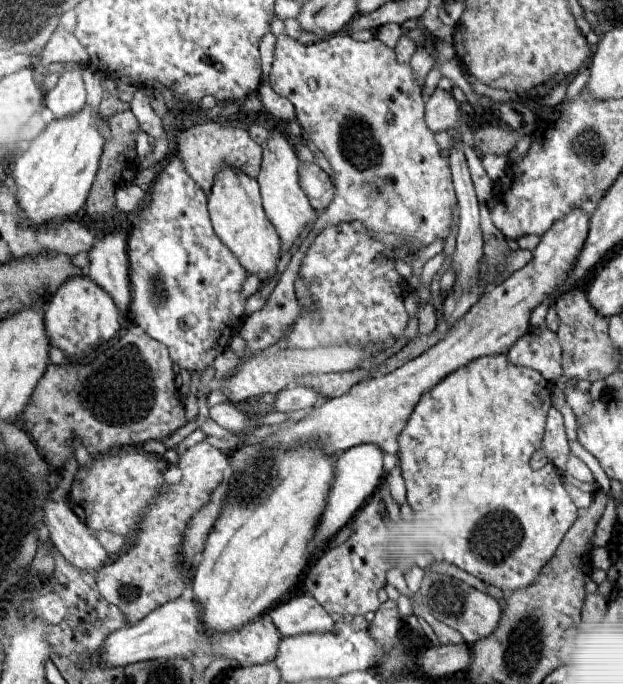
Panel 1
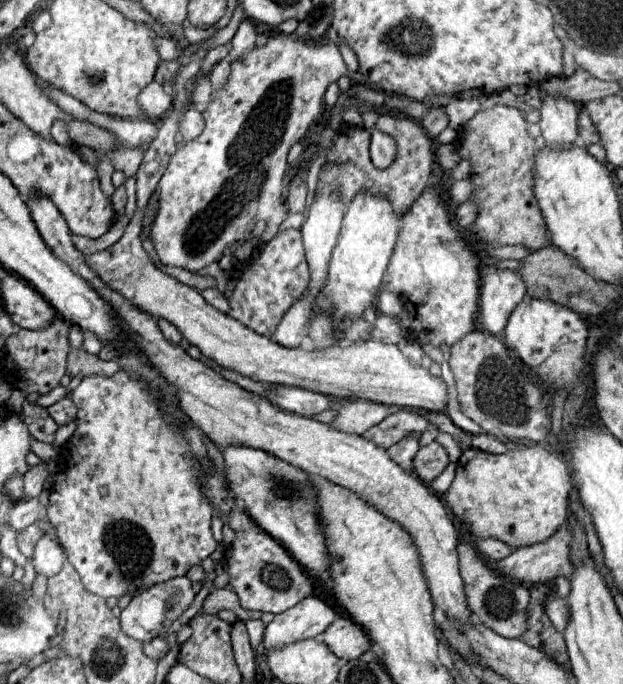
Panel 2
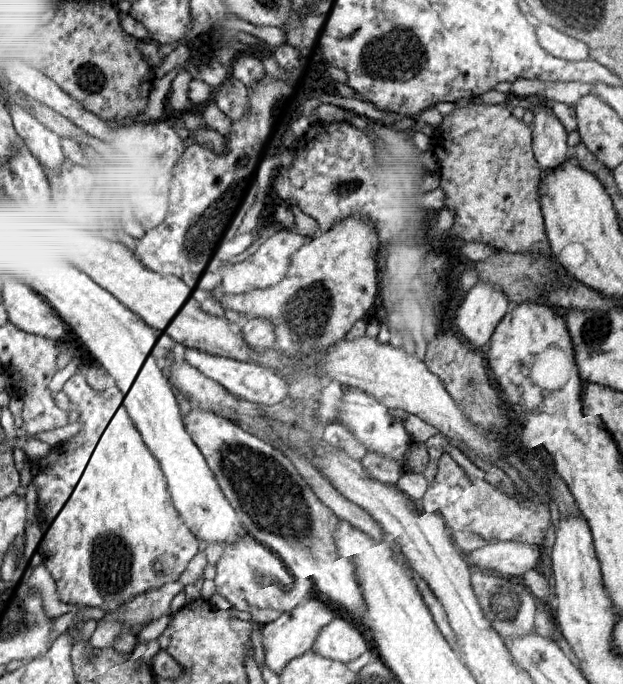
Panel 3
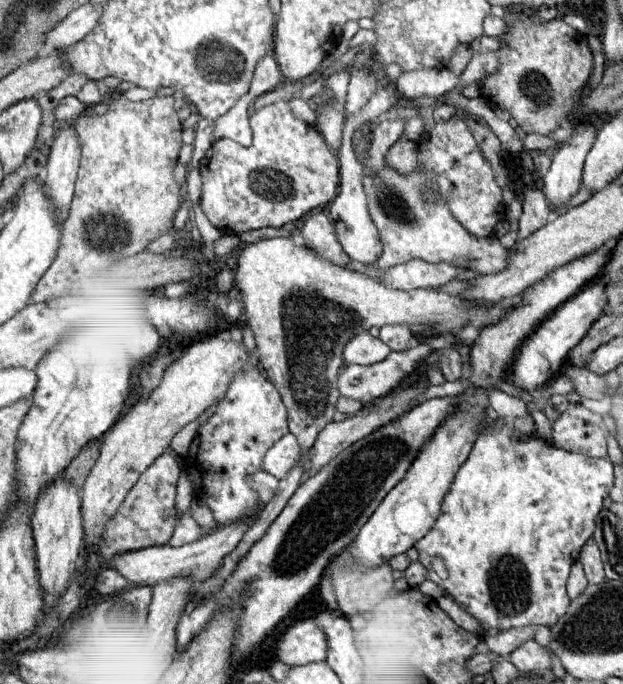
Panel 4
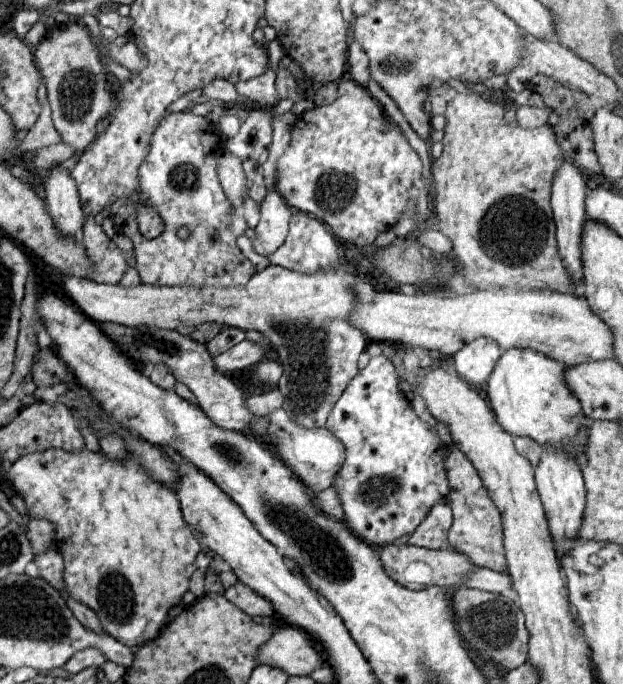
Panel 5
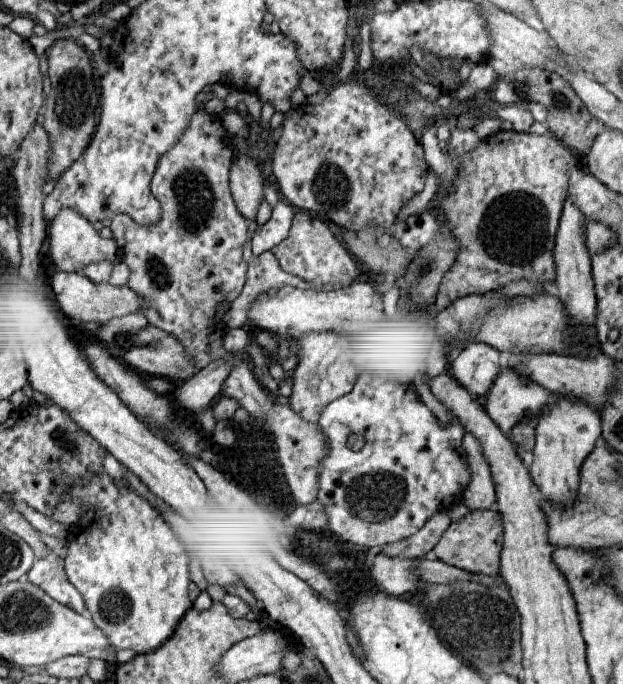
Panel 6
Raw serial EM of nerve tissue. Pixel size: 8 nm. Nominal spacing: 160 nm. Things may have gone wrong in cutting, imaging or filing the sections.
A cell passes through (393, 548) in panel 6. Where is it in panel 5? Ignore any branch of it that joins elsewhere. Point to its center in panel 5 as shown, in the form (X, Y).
(433, 534)

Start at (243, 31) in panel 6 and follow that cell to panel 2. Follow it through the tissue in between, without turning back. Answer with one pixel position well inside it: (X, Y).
(166, 2)

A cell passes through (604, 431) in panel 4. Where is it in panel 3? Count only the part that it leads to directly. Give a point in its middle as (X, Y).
(33, 359)

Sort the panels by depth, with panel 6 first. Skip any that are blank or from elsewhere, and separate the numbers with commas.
6, 5, 4, 3, 2, 1

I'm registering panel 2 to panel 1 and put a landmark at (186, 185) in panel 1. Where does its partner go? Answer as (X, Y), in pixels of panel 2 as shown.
(430, 184)

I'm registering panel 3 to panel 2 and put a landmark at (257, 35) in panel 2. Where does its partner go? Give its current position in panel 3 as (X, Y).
(263, 46)

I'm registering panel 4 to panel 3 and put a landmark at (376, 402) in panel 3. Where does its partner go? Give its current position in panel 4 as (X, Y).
(235, 403)

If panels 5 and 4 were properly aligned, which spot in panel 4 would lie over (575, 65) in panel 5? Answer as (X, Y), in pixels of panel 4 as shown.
(51, 60)

